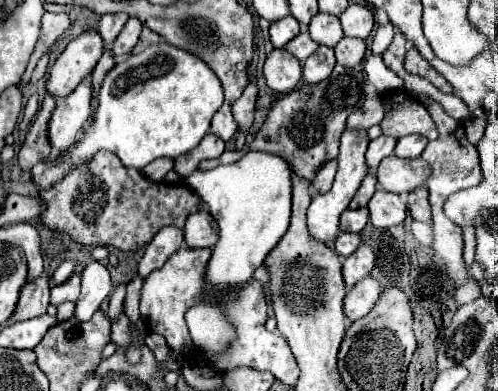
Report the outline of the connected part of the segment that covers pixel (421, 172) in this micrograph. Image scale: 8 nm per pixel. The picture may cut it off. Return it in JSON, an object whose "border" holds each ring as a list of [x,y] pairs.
{"border":[[[388,156],[380,162],[376,170],[378,184],[386,192],[408,194],[416,186],[422,186],[428,178],[428,164],[422,158],[400,160],[398,156]]]}

